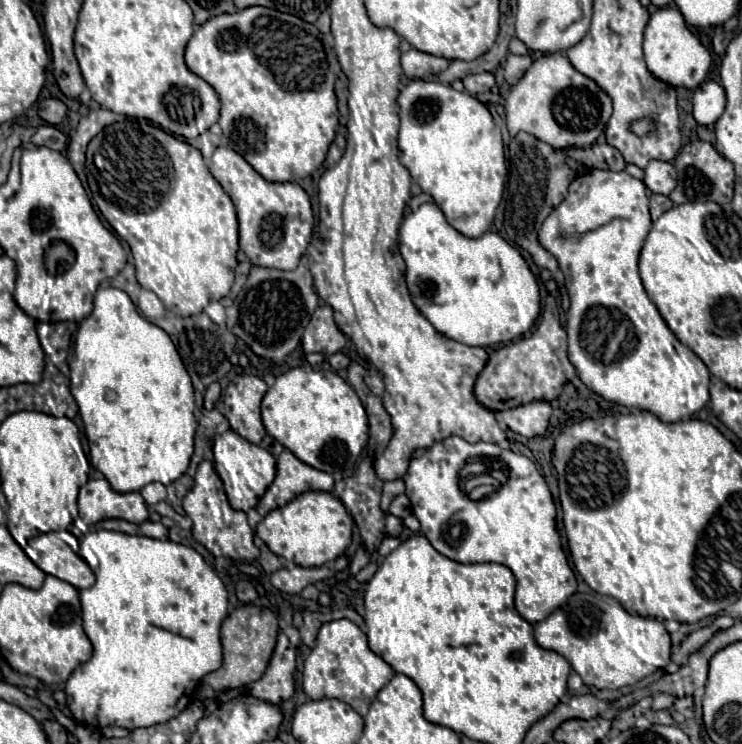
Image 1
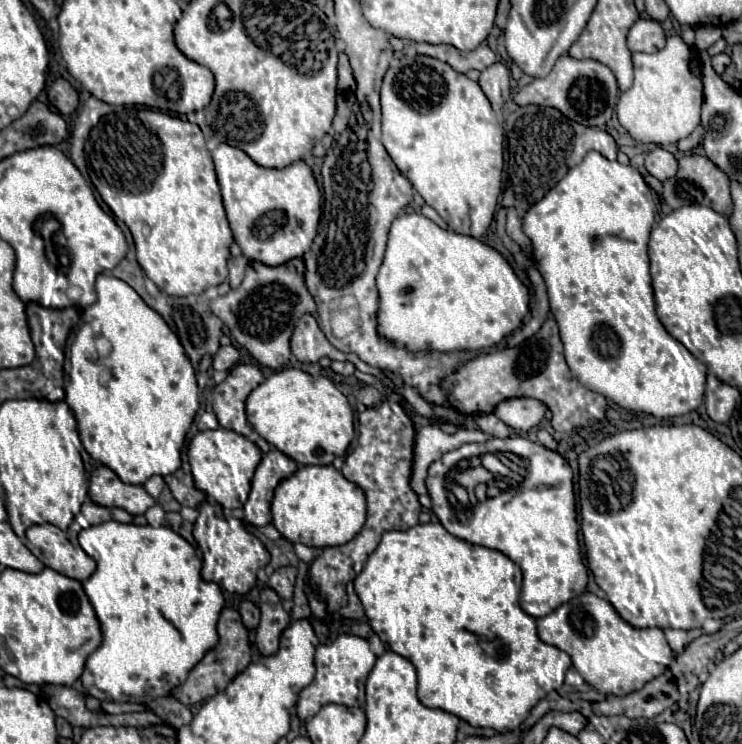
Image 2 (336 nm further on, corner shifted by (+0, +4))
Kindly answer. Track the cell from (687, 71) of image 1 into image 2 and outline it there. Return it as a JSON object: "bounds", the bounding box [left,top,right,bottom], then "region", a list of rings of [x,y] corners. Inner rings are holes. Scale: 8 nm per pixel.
{"bounds":[627,19,667,53],"region":[[[639,19],[627,35],[627,45],[631,51],[645,51],[655,53],[663,49],[667,43],[667,37],[663,33],[663,27],[655,19]]]}

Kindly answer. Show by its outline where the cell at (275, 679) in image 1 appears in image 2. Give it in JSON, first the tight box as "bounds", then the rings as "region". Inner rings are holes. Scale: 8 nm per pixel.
{"bounds":[257,589,291,657],"region":[[[265,589],[259,601],[261,623],[257,629],[257,647],[263,657],[271,657],[279,651],[279,639],[283,631],[289,627],[291,617],[283,609],[279,595],[273,589]]]}

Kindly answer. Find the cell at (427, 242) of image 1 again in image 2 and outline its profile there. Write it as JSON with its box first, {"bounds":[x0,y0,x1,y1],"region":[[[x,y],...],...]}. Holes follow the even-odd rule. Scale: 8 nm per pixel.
{"bounds":[377,213,529,351],"region":[[[407,213],[393,221],[383,265],[377,275],[379,289],[379,335],[409,351],[455,351],[485,349],[519,329],[529,311],[529,289],[515,275],[507,259],[475,237],[441,229],[421,213]]]}

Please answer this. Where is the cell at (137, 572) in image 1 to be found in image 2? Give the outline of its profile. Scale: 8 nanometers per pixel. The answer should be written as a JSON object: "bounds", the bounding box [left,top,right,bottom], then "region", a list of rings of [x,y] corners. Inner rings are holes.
{"bounds":[78,521,225,703],"region":[[[107,521],[83,529],[78,534],[78,542],[97,563],[97,571],[83,581],[83,589],[95,609],[103,633],[103,643],[87,657],[81,675],[83,689],[99,701],[113,703],[151,703],[169,695],[173,687],[185,683],[189,671],[219,641],[217,619],[225,603],[219,585],[203,581],[201,557],[181,535],[167,527]]]}

